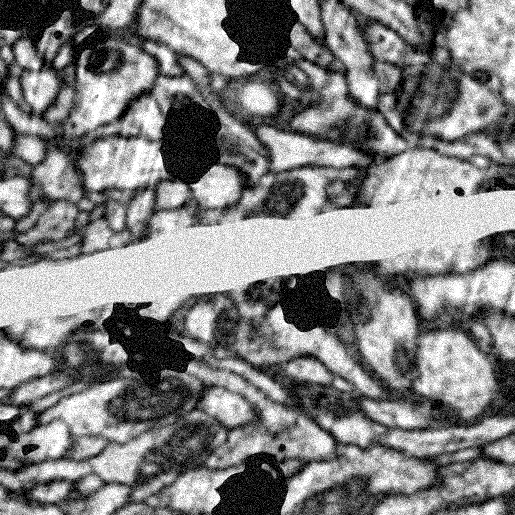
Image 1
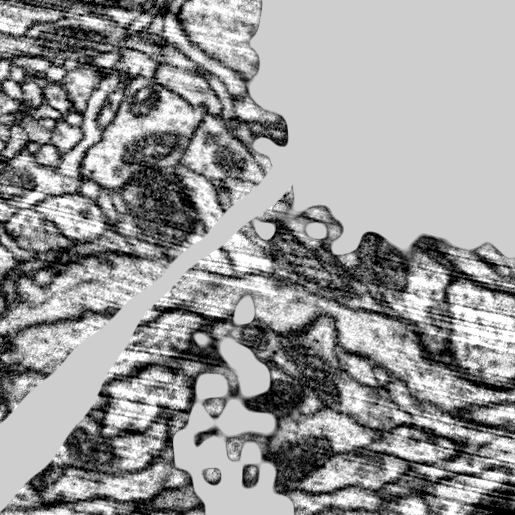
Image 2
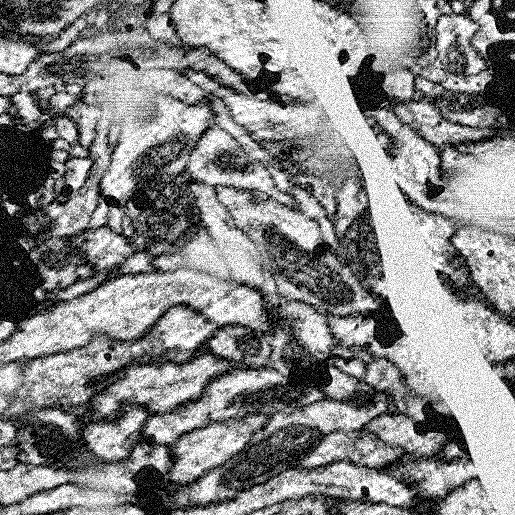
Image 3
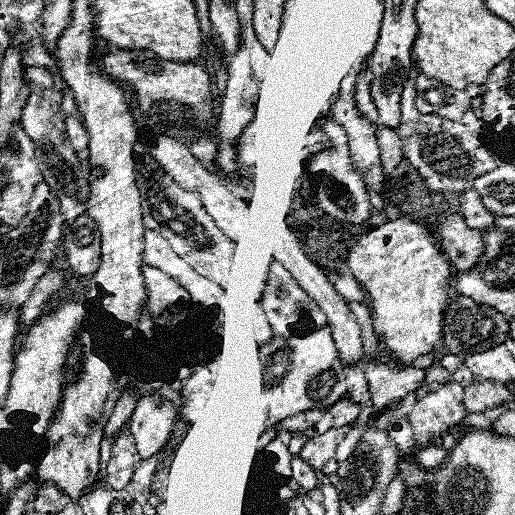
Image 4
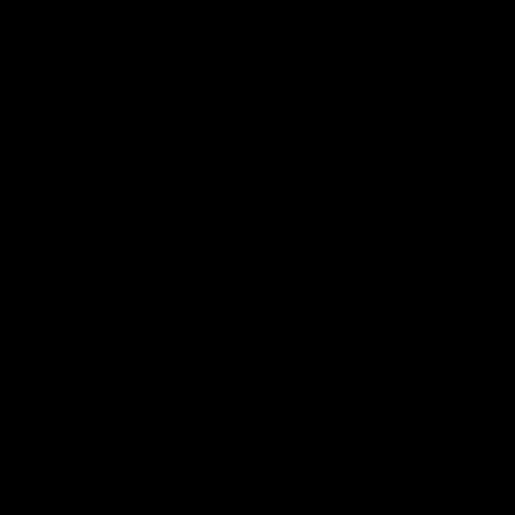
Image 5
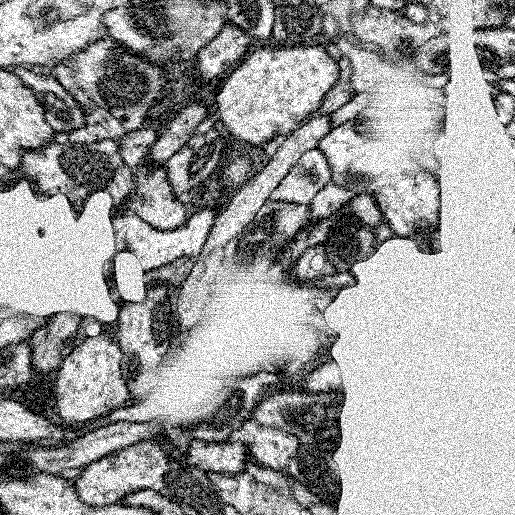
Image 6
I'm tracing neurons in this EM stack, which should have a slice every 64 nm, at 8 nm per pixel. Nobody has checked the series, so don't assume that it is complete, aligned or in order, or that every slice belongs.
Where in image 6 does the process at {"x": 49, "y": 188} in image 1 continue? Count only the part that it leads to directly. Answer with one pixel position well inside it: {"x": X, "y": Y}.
{"x": 364, "y": 151}

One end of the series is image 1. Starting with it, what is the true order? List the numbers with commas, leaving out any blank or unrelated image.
1, 6, 4, 2, 3

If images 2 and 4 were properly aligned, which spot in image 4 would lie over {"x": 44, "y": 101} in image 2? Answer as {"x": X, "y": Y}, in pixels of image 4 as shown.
{"x": 297, "y": 480}

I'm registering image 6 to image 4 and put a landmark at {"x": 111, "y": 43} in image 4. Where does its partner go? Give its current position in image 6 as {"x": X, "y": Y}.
{"x": 126, "y": 390}

